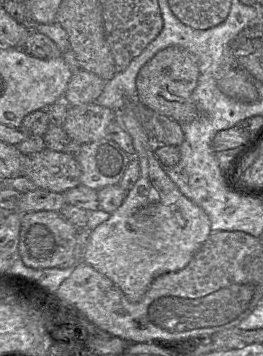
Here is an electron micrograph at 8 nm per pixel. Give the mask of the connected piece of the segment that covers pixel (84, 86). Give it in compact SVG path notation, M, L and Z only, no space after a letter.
M79 69L72 74L62 100L68 107L94 103L101 94L104 85L103 79L93 73Z

